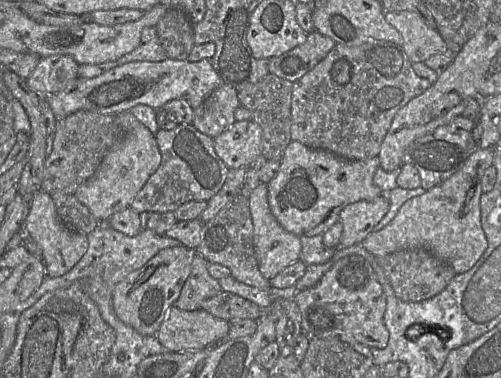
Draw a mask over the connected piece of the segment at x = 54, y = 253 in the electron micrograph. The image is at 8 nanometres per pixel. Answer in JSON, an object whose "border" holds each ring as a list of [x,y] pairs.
{"border":[[[39,190],[30,203],[30,209],[24,220],[26,232],[42,252],[42,261],[46,275],[60,277],[70,271],[88,249],[87,235],[67,229],[59,219],[51,196]]]}

